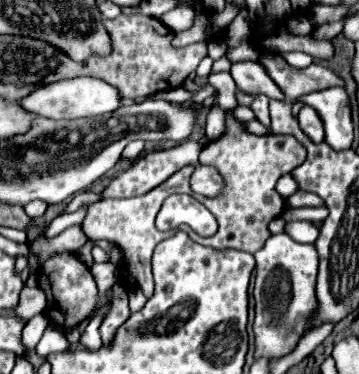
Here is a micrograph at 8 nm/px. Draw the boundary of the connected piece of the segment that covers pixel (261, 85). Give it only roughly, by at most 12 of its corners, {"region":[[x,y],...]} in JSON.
{"region":[[256,61],[234,63],[230,73],[242,93],[286,99]]}

